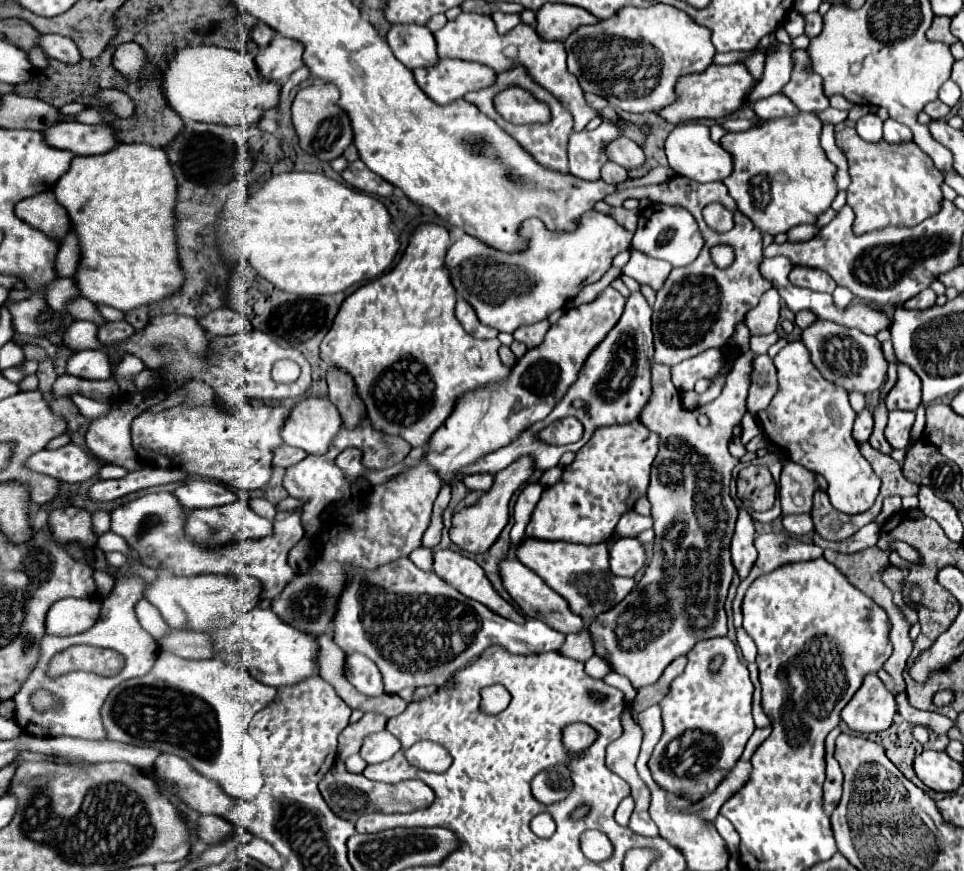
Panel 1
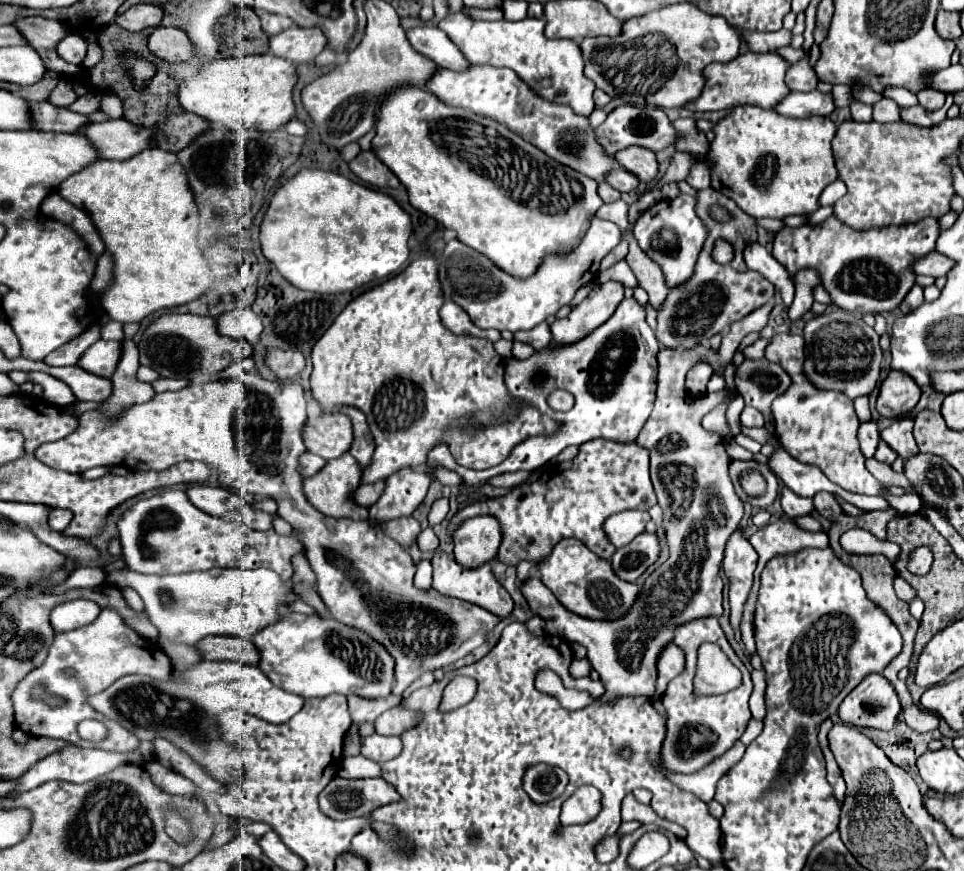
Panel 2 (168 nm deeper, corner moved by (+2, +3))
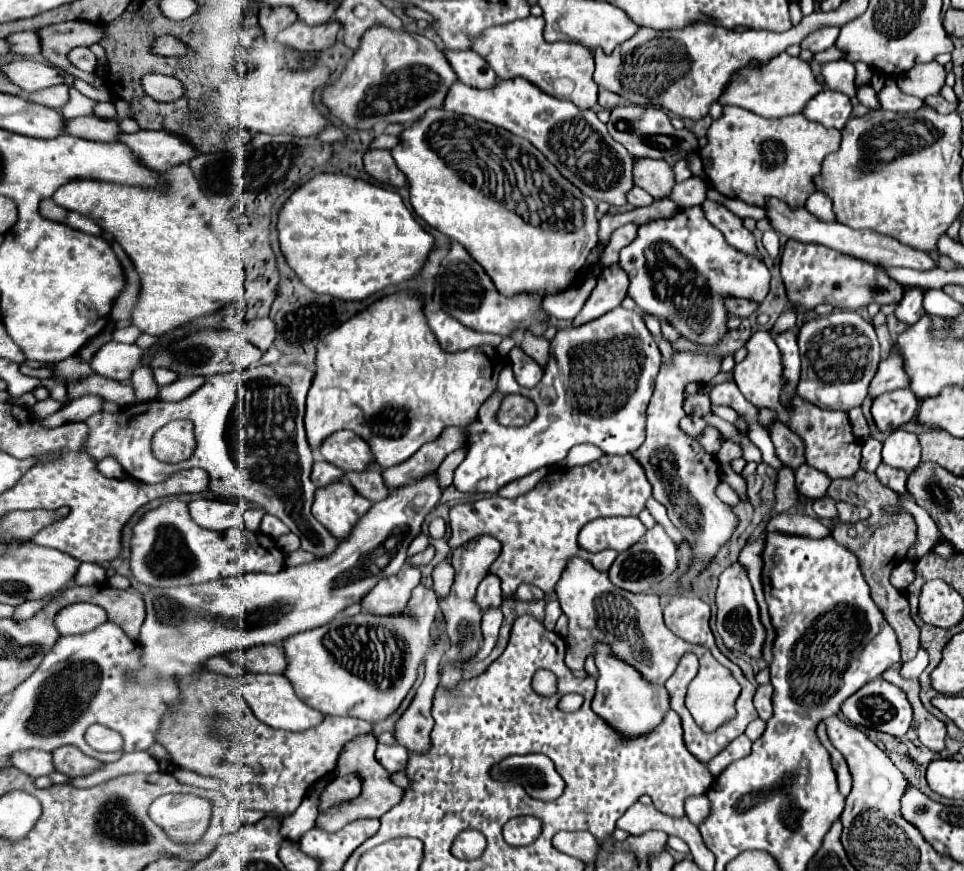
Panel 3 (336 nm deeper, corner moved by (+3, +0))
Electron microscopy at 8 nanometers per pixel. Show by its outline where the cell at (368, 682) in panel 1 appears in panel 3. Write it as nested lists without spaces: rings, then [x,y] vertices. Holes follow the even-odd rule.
[[[416,586],[406,610],[410,614],[402,614],[402,618],[340,614],[326,626],[284,640],[288,658],[284,674],[296,694],[326,716],[352,716],[372,724],[390,718],[418,676],[418,666],[428,650],[430,626],[440,610],[438,596],[424,586]]]

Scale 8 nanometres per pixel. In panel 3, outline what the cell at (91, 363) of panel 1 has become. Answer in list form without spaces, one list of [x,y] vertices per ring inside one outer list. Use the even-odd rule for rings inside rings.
[[[112,340],[94,354],[90,366],[100,376],[128,382],[132,372],[142,364],[142,356],[144,352],[136,344],[120,344]]]

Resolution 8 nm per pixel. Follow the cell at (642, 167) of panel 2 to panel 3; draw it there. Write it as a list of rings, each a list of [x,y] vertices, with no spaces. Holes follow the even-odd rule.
[[[638,158],[634,164],[634,184],[644,188],[656,200],[668,198],[676,180],[672,166],[666,160]]]

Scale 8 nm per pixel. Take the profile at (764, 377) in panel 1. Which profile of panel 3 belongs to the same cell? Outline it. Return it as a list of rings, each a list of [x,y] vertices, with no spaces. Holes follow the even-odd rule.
[[[774,422],[770,426],[770,436],[772,436],[772,442],[776,446],[776,454],[778,458],[792,470],[796,470],[798,466],[802,466],[806,462],[804,458],[804,446],[802,446],[802,440],[798,438],[798,434],[794,434],[788,426],[780,424],[780,422]]]

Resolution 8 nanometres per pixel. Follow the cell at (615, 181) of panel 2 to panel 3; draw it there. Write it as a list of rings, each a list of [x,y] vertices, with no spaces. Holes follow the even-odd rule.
[[[632,188],[630,192],[628,192],[628,202],[634,206],[634,208],[640,208],[640,206],[650,206],[652,202],[654,202],[654,198],[646,192],[646,190],[642,190],[642,188]]]

